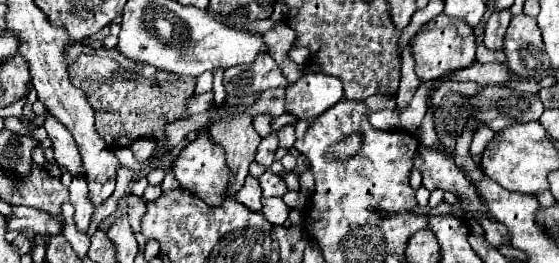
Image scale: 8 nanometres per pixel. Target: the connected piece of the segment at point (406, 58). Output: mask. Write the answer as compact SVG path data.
M414 37L411 39L401 54L401 79L399 90L396 95L396 103L400 109L404 109L410 103L416 90L418 89L418 86L420 86L421 83L414 71L415 60L411 52L411 44L413 39Z

